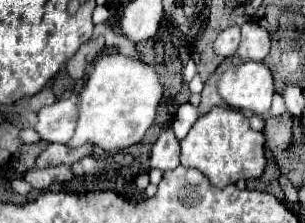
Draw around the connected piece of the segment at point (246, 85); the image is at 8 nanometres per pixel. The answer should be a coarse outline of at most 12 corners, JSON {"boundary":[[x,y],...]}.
{"boundary":[[262,62],[228,68],[218,94],[230,108],[266,114],[274,80]]}

